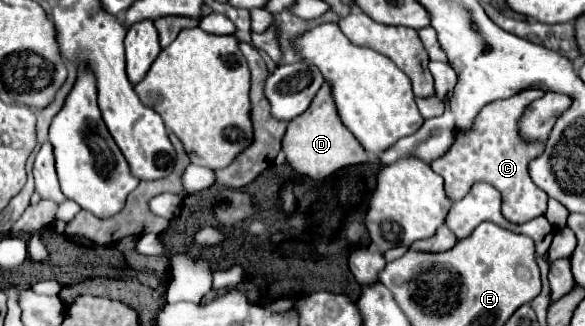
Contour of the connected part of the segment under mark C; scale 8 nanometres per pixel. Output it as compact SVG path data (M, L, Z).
M527 89L515 97L485 105L469 127L469 133L453 139L453 145L437 157L437 161L429 163L431 169L443 177L446 193L452 202L463 199L475 181L485 181L503 195L503 217L507 221L521 225L537 215L545 215L549 197L543 189L531 183L528 172L529 161L537 157L541 149L539 145L521 143L517 135L517 119L523 115L525 107L543 93L543 89Z

